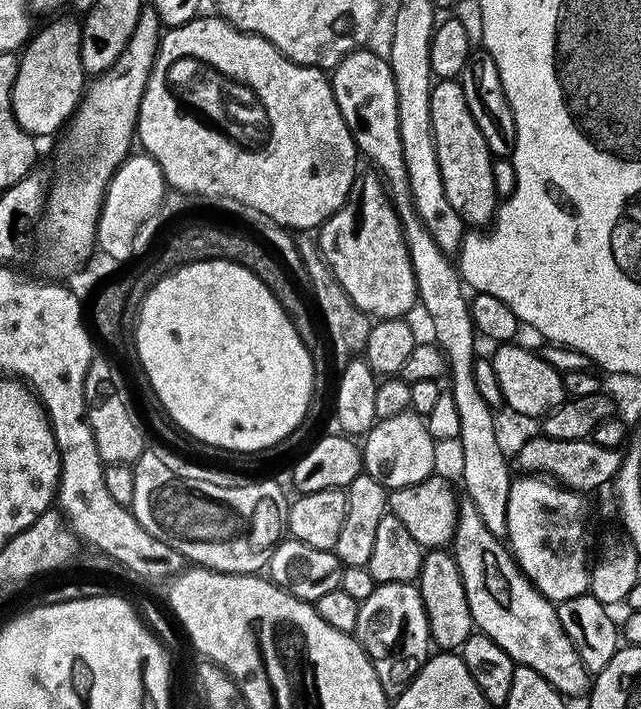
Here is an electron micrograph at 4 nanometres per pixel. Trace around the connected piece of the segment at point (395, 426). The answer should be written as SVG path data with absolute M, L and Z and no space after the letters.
M411 410L397 414L395 418L377 420L372 429L362 440L362 468L369 472L378 482L382 482L385 488L391 490L402 486L414 486L418 482L428 479L434 473L434 448L436 441L432 439L425 417L419 416Z

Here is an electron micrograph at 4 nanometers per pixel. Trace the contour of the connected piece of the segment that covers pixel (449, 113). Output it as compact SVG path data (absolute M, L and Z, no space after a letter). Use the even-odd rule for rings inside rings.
M437 79L430 94L430 122L433 140L436 143L438 168L442 174L442 185L450 205L468 226L484 226L496 215L498 197L494 190L492 152L466 106L466 94L462 94L459 79ZM485 223L485 224L484 224Z

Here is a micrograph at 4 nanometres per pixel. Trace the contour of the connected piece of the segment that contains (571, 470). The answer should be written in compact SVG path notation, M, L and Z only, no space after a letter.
M539 434L526 442L522 450L514 457L514 464L521 473L543 474L548 478L555 478L565 488L574 492L589 494L603 484L611 485L620 469L621 453L615 448L598 446L591 438L586 440L559 440Z

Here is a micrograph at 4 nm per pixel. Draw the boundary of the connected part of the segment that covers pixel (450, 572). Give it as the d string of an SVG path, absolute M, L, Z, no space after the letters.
M434 548L424 553L418 581L422 606L426 610L428 635L431 643L440 650L459 650L474 634L470 602L466 602L466 586L462 586L462 574L451 551Z

